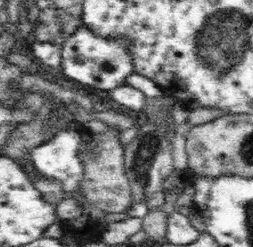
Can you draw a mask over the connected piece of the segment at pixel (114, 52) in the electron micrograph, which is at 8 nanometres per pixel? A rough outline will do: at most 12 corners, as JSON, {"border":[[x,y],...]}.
{"border":[[80,27],[61,44],[67,80],[101,91],[133,73],[122,42]]}

